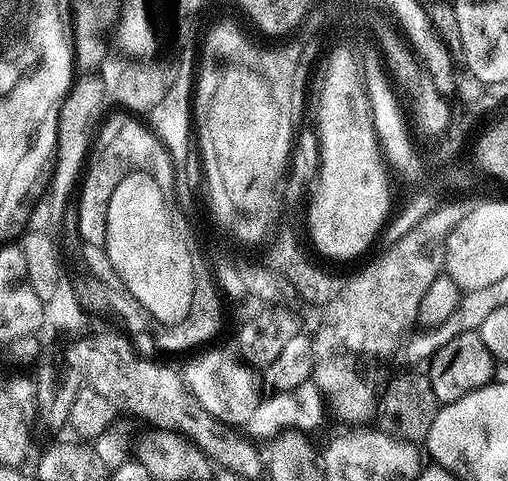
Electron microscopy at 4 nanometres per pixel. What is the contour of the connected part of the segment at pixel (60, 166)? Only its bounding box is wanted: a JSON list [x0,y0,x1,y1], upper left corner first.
[26,75,106,236]

